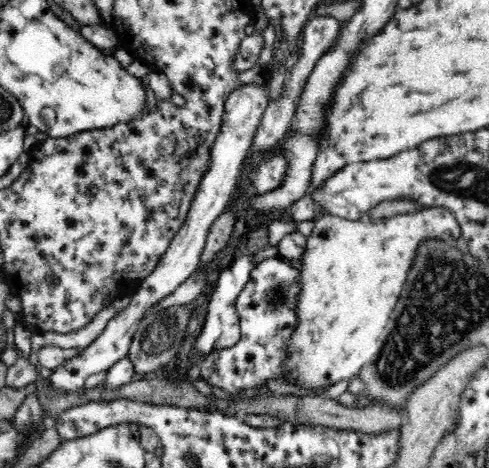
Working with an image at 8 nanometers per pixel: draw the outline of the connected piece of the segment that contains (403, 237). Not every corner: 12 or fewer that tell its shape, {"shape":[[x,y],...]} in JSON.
{"shape":[[443,207],[316,218],[286,375],[316,388],[380,354]]}

